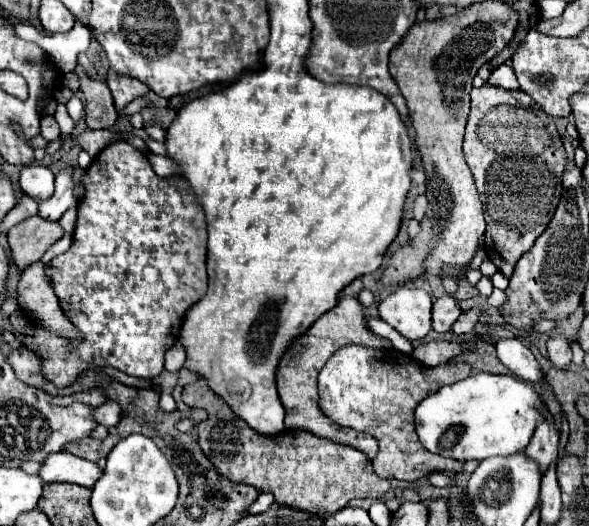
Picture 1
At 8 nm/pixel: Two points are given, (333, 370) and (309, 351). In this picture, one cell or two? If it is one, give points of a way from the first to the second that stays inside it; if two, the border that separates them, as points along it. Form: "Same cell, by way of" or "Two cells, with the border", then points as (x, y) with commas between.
Two cells, with the border (340, 425), (326, 417), (318, 403), (317, 378), (322, 367), (340, 347), (345, 347), (346, 345), (360, 344), (366, 347), (373, 347), (379, 351)

